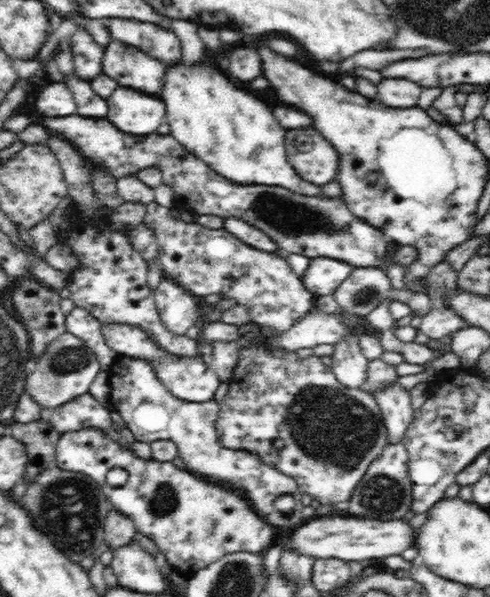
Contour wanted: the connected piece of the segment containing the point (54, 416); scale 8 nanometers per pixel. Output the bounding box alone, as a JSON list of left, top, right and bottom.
[45,393,118,440]

